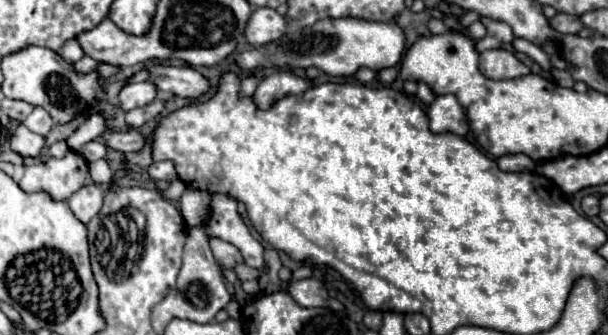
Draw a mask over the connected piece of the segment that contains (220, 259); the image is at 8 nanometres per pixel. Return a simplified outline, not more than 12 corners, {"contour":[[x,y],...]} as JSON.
{"contour":[[211,239],[217,263],[235,269],[243,263],[241,251],[227,241]]}

